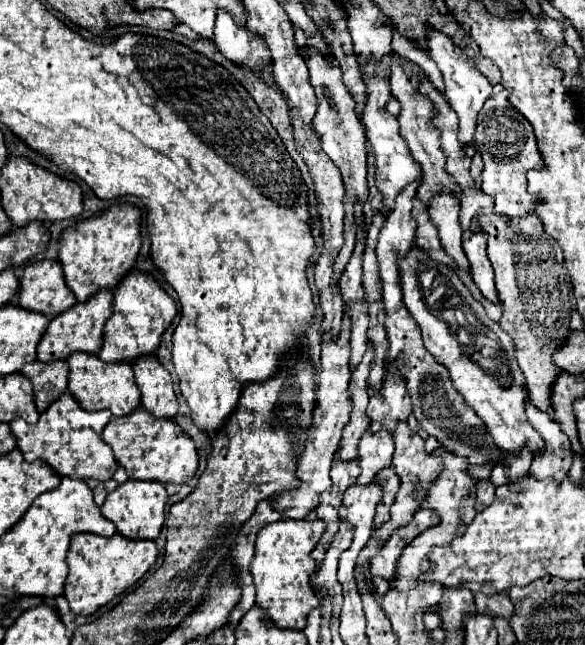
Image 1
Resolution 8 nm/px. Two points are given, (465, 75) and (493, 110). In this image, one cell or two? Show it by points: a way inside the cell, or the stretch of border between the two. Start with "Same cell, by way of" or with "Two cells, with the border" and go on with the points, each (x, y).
Two cells, with the border (473, 144), (479, 112), (485, 105), (487, 98), (490, 98), (492, 94)

